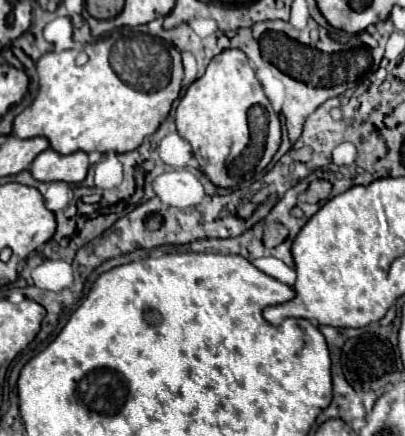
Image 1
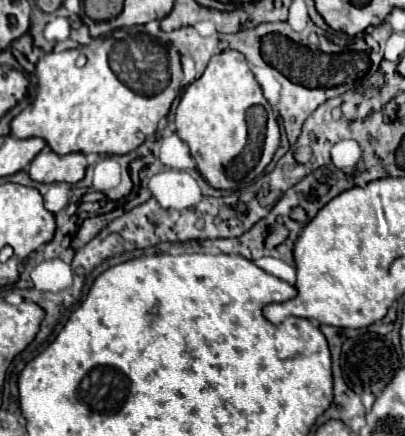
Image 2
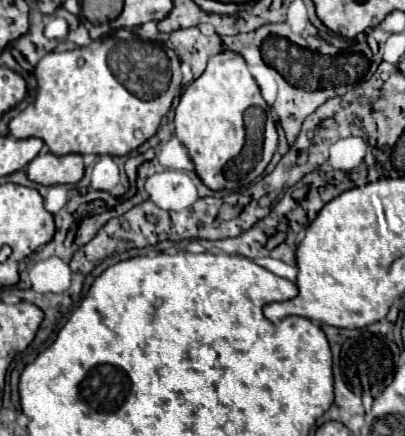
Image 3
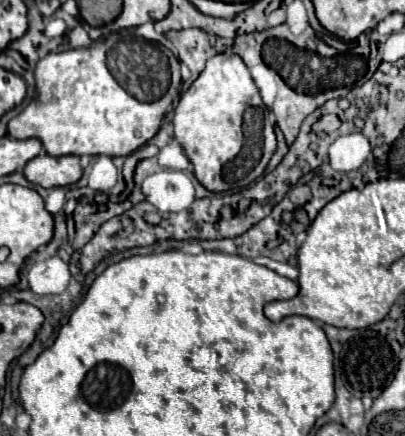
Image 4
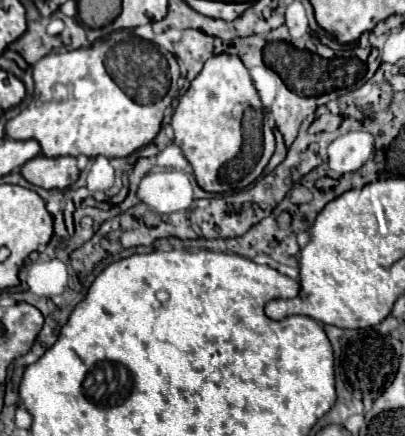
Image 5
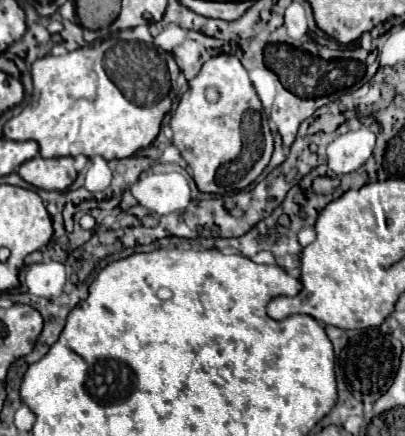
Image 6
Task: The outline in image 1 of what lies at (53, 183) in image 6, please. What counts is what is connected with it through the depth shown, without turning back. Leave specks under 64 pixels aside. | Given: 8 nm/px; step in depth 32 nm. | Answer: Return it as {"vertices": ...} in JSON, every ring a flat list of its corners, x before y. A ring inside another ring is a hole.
{"vertices":[[48,148,40,156,36,156,30,172,36,180,42,180,42,182,62,180,68,184,76,184,86,178,88,168,90,168,90,162,86,152,74,152,74,154,62,156,56,150]]}

